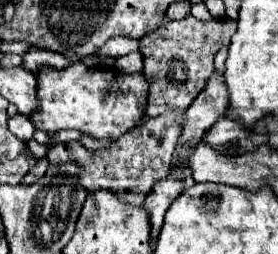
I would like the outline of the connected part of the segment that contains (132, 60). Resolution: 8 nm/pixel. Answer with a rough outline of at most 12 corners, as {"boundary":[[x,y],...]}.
{"boundary":[[140,51],[116,59],[116,69],[140,73],[144,67]]}

